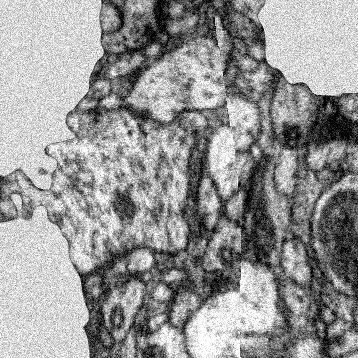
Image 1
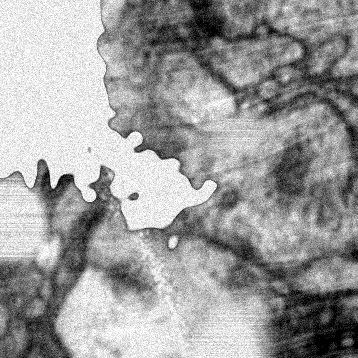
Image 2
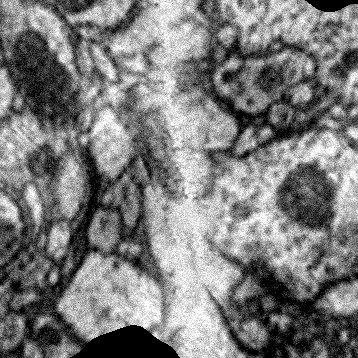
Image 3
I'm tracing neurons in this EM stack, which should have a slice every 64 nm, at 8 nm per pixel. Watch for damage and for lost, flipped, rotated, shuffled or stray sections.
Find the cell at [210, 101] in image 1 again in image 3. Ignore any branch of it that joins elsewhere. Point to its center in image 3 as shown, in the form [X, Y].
[213, 131]

